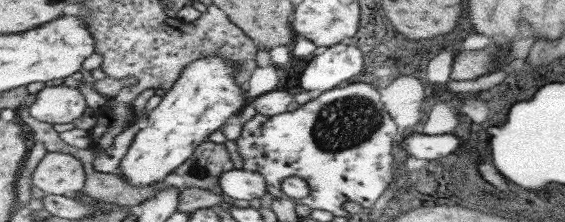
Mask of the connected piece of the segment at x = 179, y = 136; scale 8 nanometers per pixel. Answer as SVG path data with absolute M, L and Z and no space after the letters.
M220 56L197 59L187 65L176 85L147 116L121 160L118 173L132 185L149 186L166 179L191 158L196 148L214 131L226 125L226 119L239 114L249 100L236 83L239 65Z

